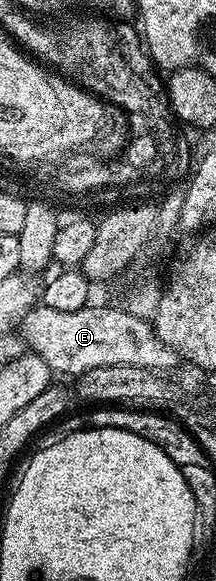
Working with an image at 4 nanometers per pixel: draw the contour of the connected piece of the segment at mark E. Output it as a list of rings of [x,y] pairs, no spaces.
[[[38,303],[29,309],[20,322],[20,336],[26,342],[29,352],[40,355],[44,363],[55,374],[74,373],[81,375],[92,371],[96,367],[116,367],[116,363],[132,363],[132,367],[144,367],[155,371],[170,371],[174,364],[179,364],[178,354],[172,351],[159,339],[153,324],[144,318],[137,318],[124,307],[113,309],[110,305],[91,303],[80,311],[52,311],[52,307]]]

